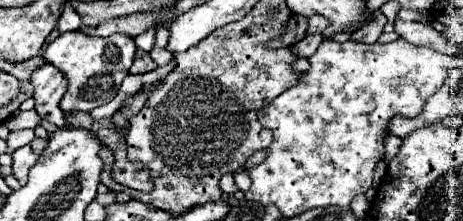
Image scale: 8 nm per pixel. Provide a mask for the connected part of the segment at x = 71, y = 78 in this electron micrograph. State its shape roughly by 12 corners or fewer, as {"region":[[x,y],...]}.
{"region":[[64,32],[44,58],[68,80],[60,108],[90,112],[120,90],[134,40]]}

